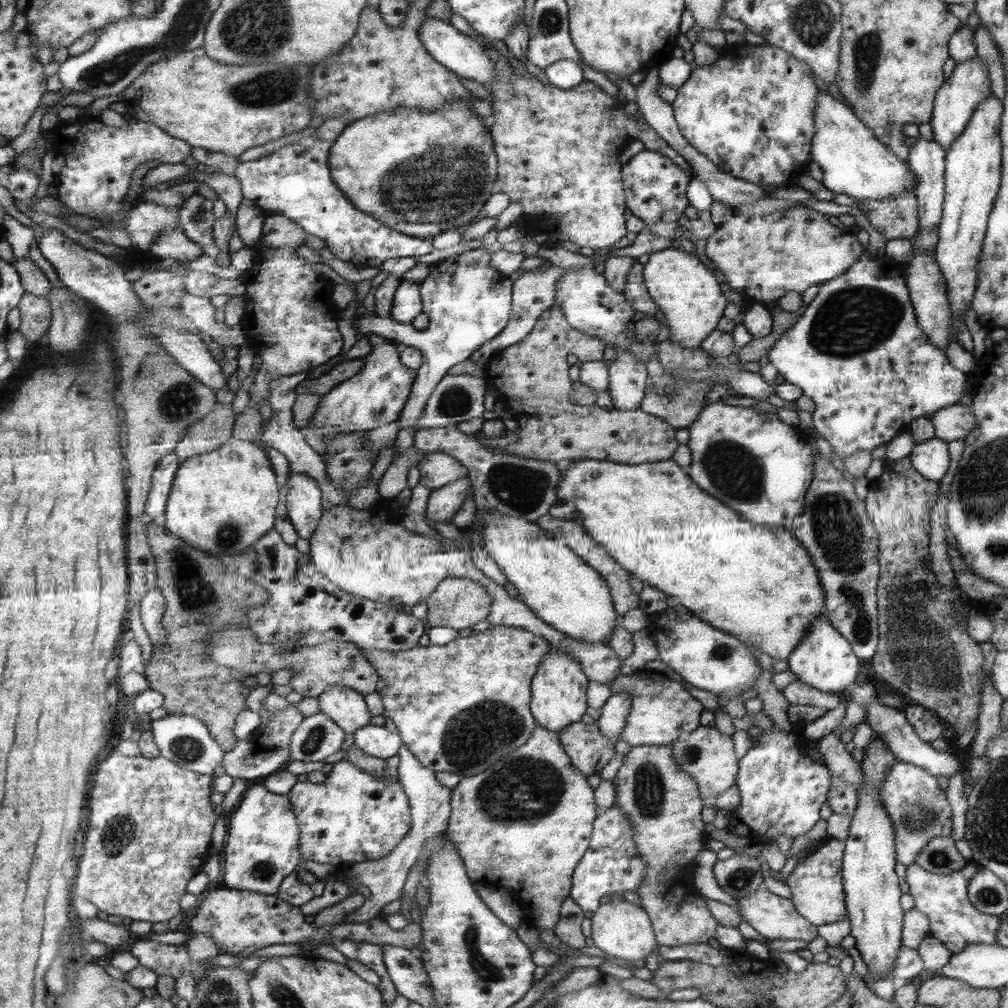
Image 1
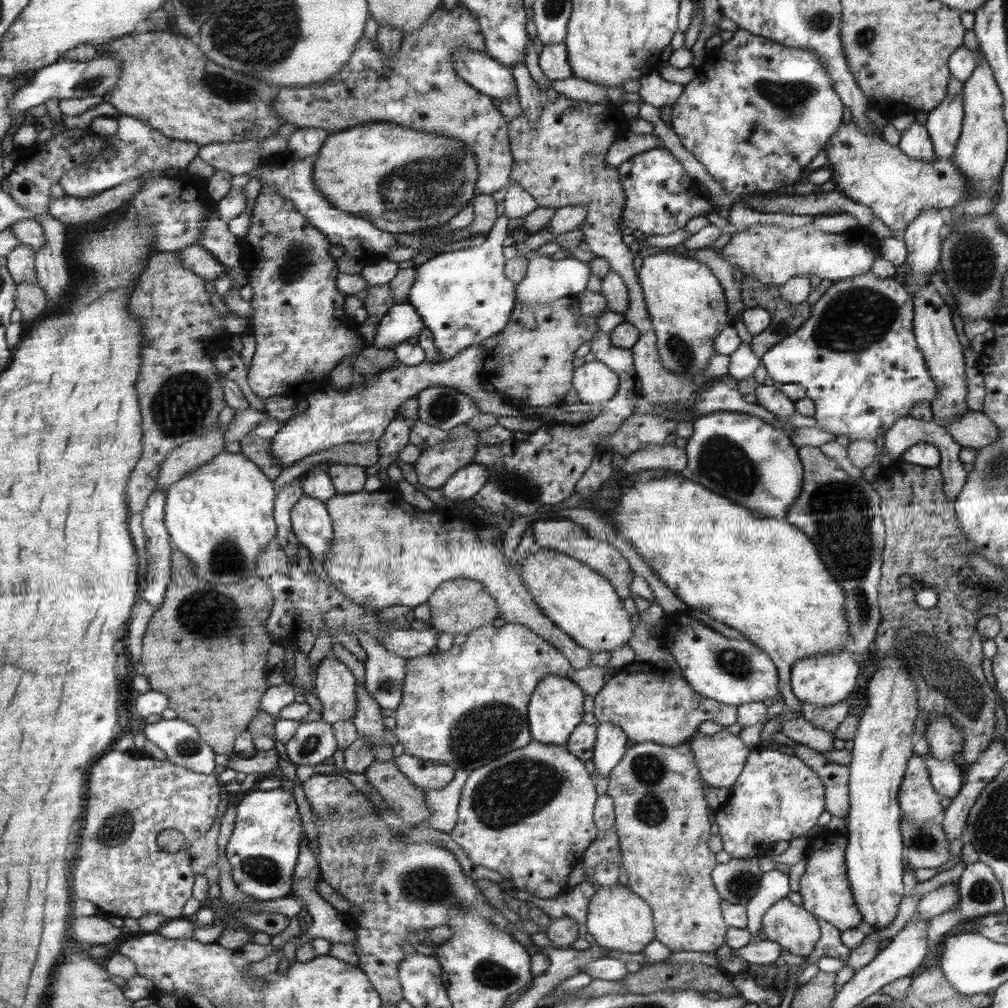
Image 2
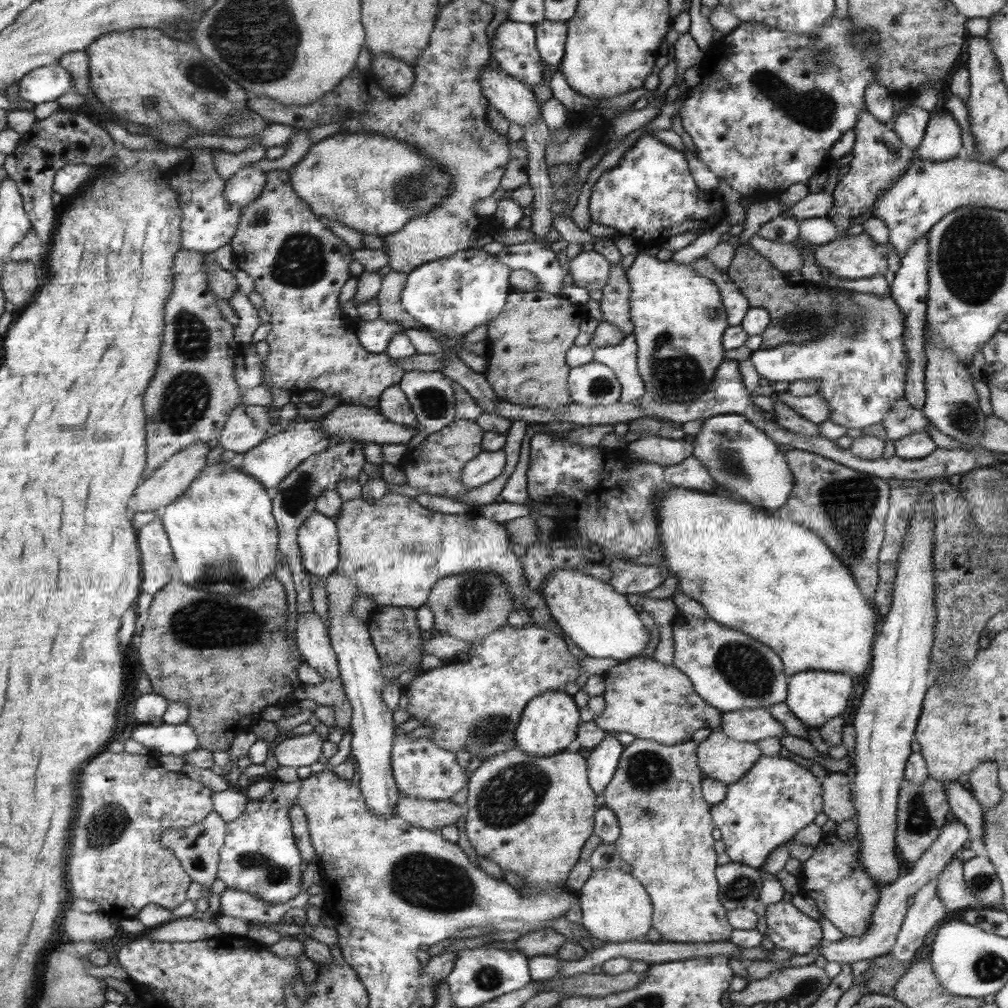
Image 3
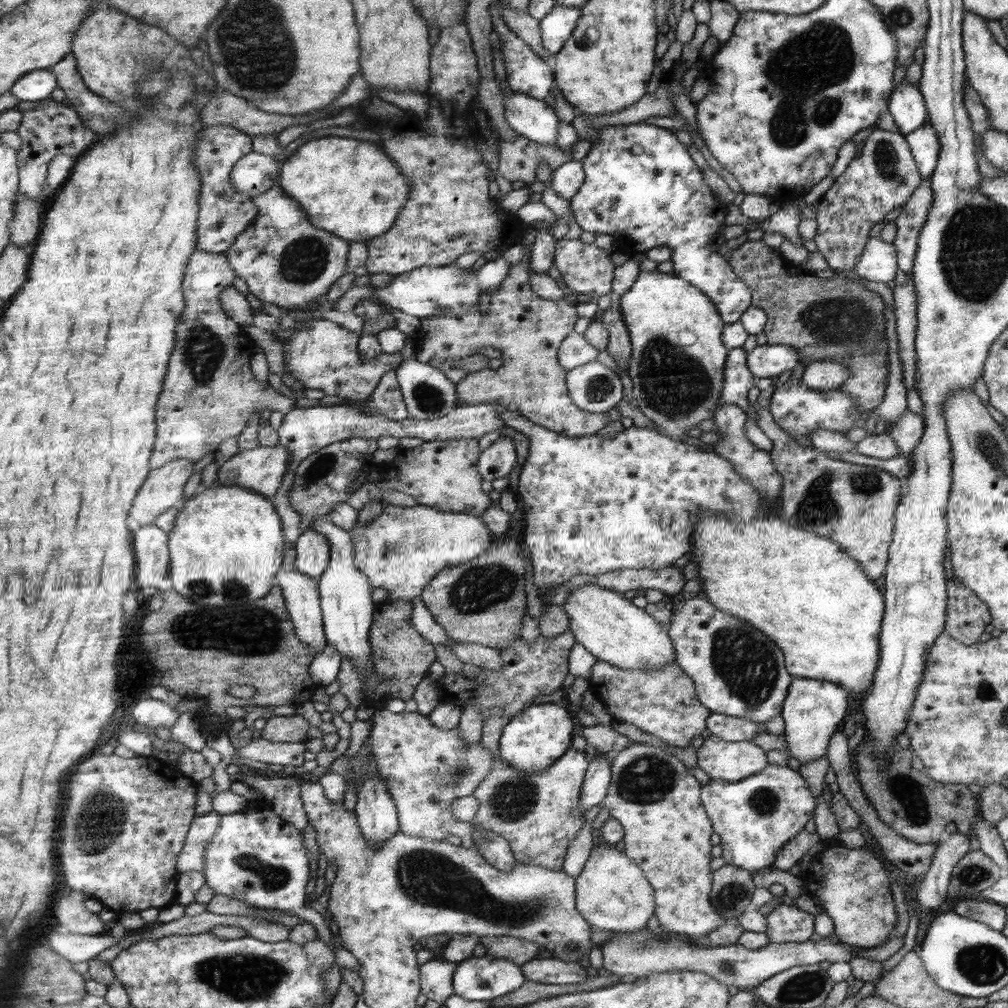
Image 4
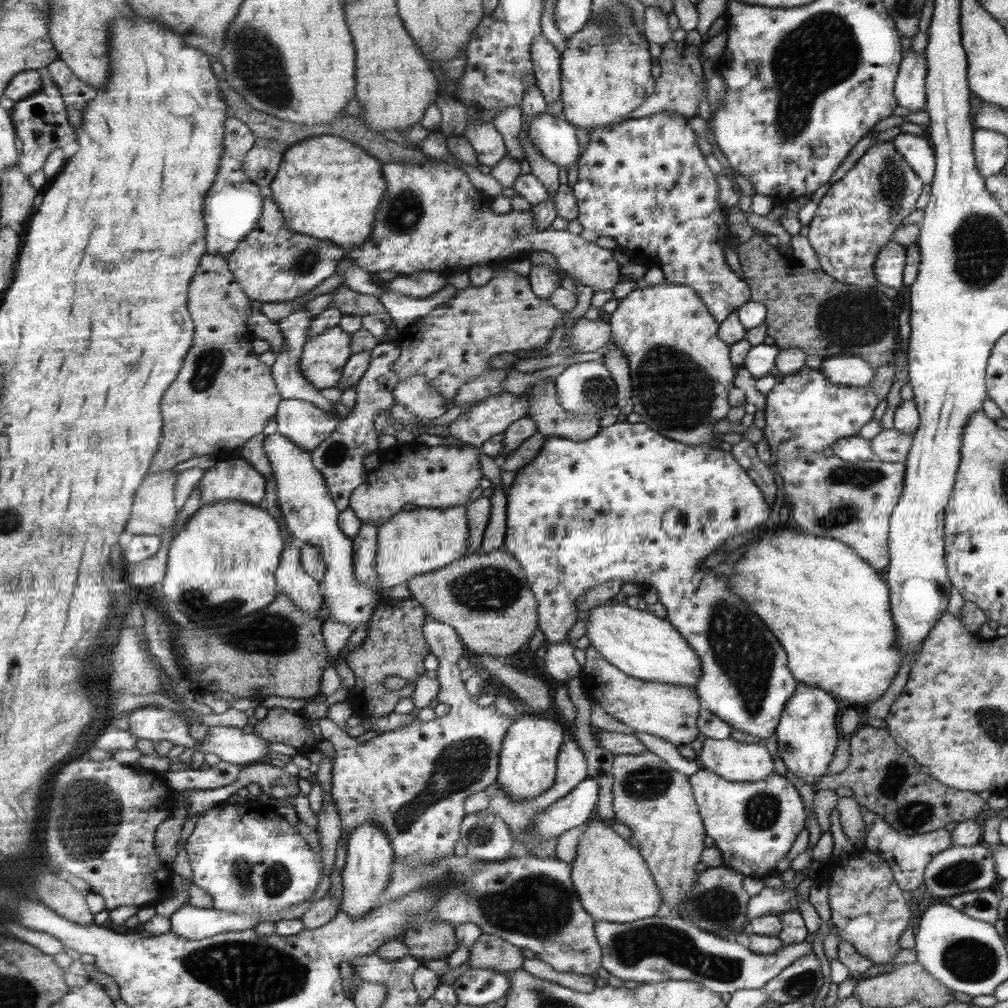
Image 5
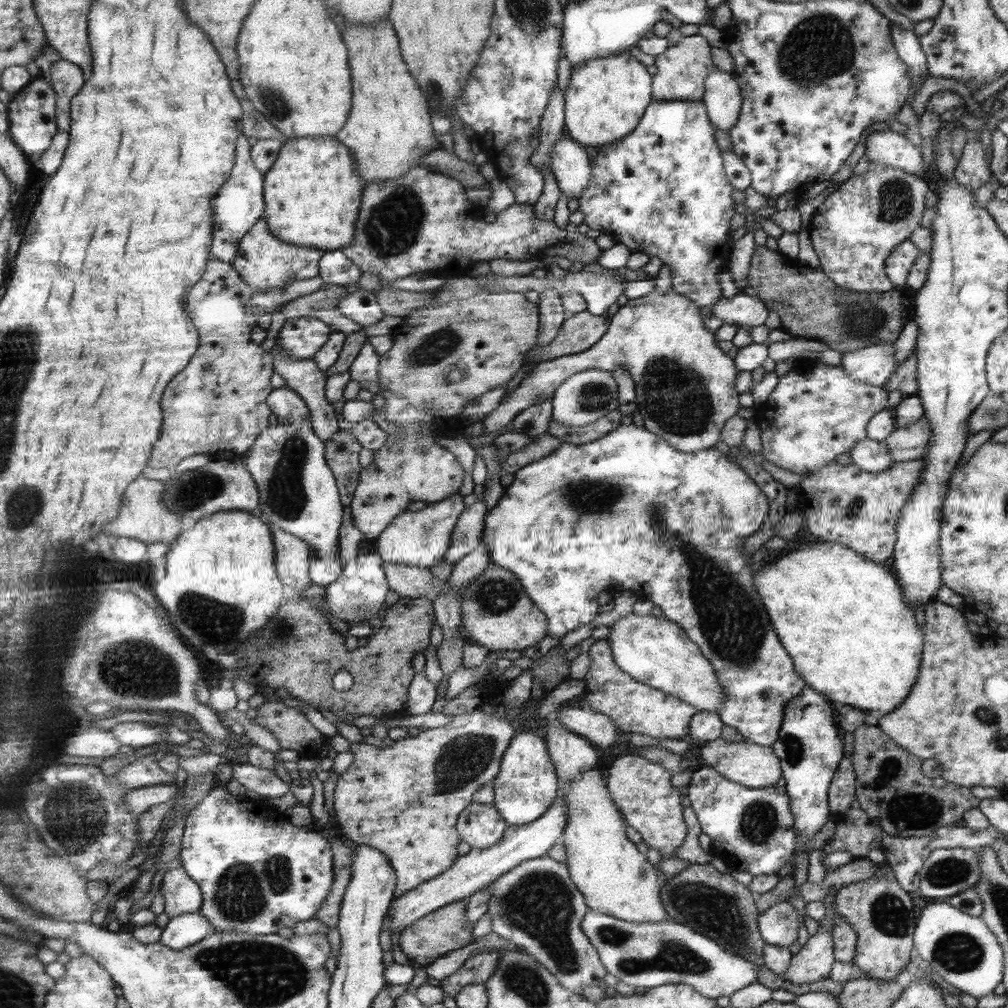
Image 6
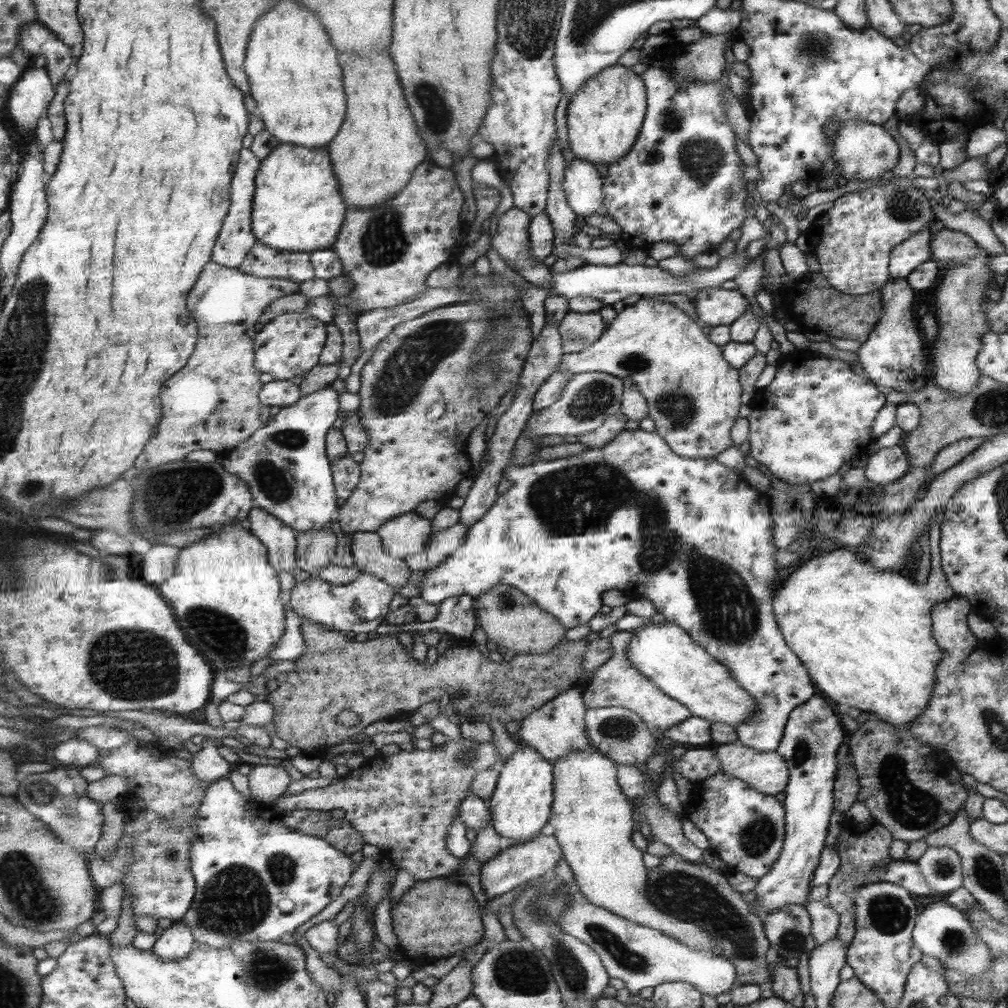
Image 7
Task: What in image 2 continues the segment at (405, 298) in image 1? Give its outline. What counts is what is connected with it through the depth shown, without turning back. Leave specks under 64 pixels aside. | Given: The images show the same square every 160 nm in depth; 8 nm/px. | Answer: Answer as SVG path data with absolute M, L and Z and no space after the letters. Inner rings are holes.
M408 303L394 304L375 328L372 347L387 349L391 344L407 341L407 338L419 337L425 326L421 317Z

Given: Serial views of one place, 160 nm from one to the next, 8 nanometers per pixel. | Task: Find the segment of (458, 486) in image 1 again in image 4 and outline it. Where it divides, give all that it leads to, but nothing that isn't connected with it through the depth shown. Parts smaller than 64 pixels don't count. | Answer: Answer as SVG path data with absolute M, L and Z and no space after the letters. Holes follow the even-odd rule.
M499 435L498 438L479 454L477 472L482 480L495 480L509 475L516 463L515 447L511 437Z

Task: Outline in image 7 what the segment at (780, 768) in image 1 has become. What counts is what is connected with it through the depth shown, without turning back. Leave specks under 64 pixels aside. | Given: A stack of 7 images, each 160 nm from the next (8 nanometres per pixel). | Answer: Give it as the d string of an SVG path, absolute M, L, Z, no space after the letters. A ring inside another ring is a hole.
M720 769L717 774L695 782L685 808L683 818L694 824L709 841L708 848L735 873L759 879L774 866L786 836L785 810L774 796L762 794Z

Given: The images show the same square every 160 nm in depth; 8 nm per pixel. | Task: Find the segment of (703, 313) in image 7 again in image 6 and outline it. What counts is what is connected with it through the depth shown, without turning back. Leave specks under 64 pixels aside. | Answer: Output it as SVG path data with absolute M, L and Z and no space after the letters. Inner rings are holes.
M737 292L731 298L719 297L712 305L713 317L735 327L761 326L765 323L768 308L757 296Z

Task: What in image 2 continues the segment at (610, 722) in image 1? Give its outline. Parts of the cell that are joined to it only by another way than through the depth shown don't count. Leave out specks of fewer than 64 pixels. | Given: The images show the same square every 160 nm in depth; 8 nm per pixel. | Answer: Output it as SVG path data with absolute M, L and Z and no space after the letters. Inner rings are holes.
M608 722L596 724L596 739L592 750L591 762L594 764L596 776L607 776L611 769L625 754L625 733Z

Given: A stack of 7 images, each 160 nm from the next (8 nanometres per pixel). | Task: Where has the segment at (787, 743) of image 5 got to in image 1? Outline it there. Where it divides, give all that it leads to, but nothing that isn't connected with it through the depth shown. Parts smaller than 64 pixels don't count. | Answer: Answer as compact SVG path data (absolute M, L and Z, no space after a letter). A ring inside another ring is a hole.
M825 615L814 618L809 633L806 633L802 642L791 651L787 661L787 669L793 672L799 682L818 690L819 692L841 692L849 684L853 684L859 660L850 648L849 641L845 640L834 625L829 624Z

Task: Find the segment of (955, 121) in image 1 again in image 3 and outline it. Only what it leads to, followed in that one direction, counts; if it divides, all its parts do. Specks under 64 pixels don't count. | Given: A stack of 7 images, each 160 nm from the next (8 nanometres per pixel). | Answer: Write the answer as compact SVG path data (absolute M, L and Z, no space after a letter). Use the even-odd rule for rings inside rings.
M950 113L933 114L916 146L918 158L929 162L943 162L962 154L961 129Z

